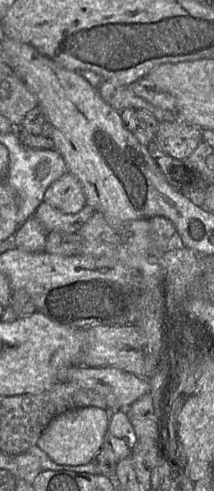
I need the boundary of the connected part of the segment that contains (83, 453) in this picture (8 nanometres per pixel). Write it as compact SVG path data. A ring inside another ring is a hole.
M93 406L67 410L52 419L39 437L37 446L59 465L88 464L102 448L109 417L109 411Z

